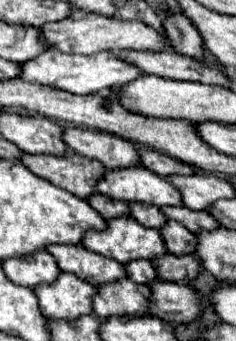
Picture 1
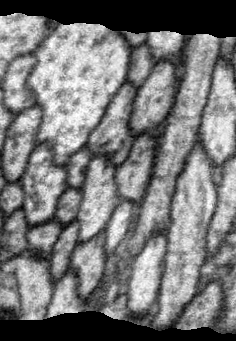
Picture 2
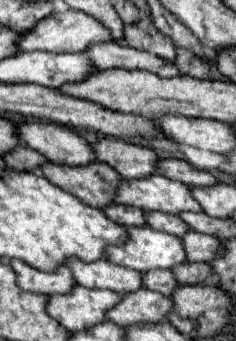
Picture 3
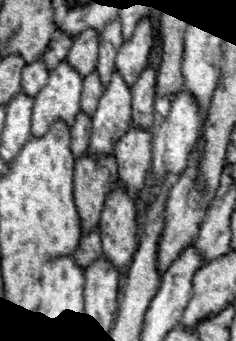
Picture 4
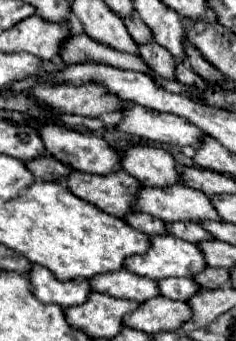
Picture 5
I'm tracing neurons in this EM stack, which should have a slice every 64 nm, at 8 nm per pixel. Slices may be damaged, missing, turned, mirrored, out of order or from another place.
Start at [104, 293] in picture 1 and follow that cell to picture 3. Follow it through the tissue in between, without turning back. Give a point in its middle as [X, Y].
[146, 307]

